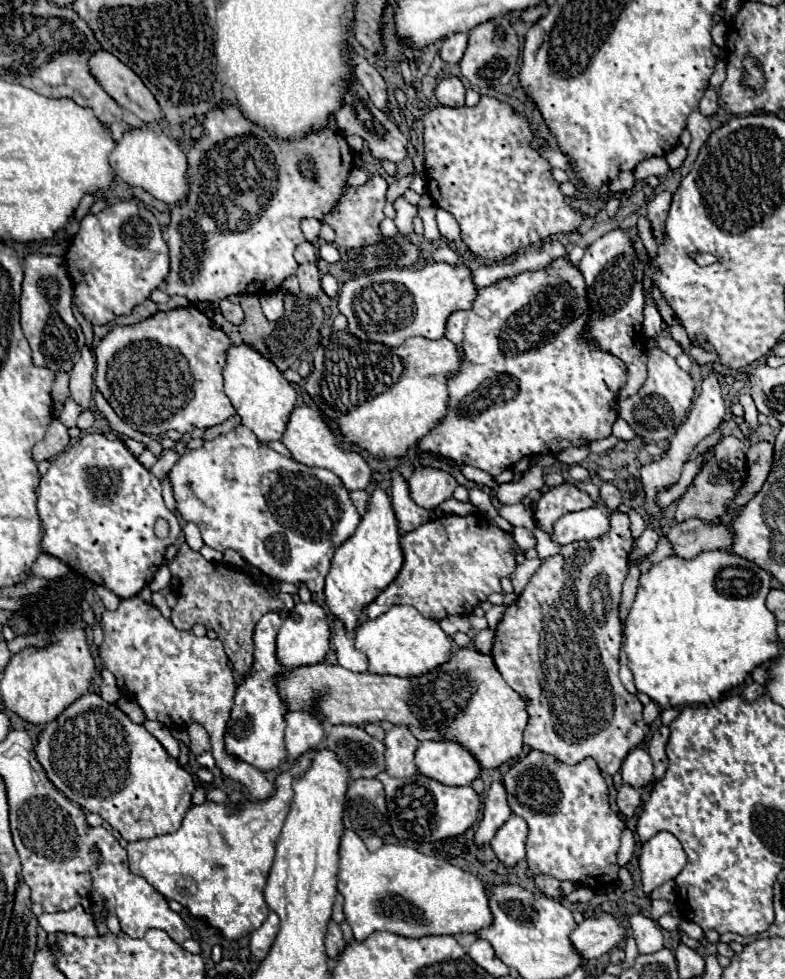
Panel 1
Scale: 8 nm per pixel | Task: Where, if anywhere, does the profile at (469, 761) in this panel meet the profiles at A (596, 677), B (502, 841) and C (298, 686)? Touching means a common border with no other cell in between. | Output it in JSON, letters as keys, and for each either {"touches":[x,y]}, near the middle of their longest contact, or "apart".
{"A":"apart","B":"apart","C":{"touches":[462,745]}}

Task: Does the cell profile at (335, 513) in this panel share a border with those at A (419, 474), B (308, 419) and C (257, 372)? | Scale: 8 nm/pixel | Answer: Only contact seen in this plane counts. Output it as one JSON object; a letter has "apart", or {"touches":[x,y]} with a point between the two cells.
{"A":"apart","B":{"touches":[323,468]},"C":{"touches":[253,434]}}

